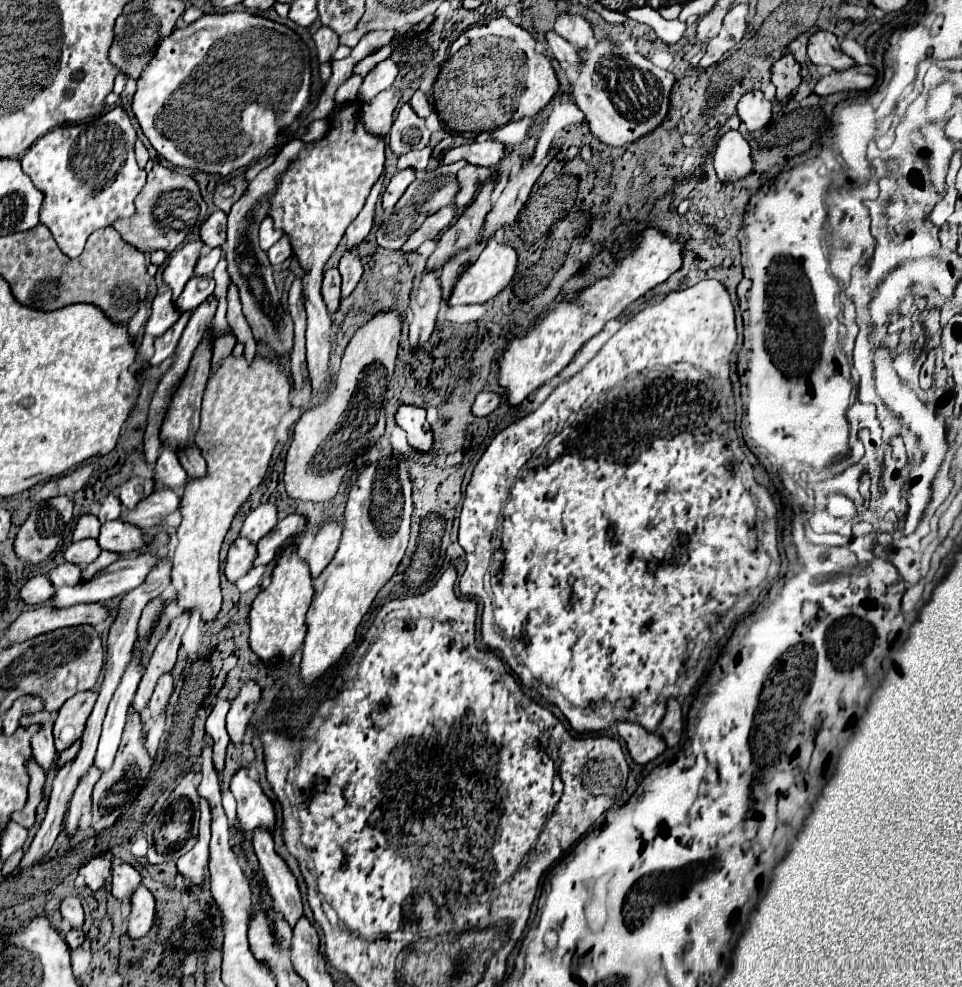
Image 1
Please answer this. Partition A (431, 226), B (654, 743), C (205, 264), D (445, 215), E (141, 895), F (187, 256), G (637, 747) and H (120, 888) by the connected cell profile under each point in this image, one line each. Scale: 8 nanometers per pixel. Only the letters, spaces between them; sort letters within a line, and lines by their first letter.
A D
B G
C
E
F
H

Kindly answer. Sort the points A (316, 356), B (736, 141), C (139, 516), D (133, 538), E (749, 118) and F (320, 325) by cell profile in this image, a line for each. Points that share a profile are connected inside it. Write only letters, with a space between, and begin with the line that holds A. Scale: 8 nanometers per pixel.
A F
B
C
D
E

